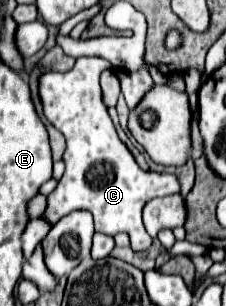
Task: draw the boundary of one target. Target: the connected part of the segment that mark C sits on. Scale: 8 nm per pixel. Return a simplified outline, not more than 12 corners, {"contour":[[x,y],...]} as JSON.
{"contour":[[103,58],[39,80],[45,116],[67,140],[65,174],[43,216],[89,210],[95,232],[127,232],[173,174],[139,168],[99,88]]}

